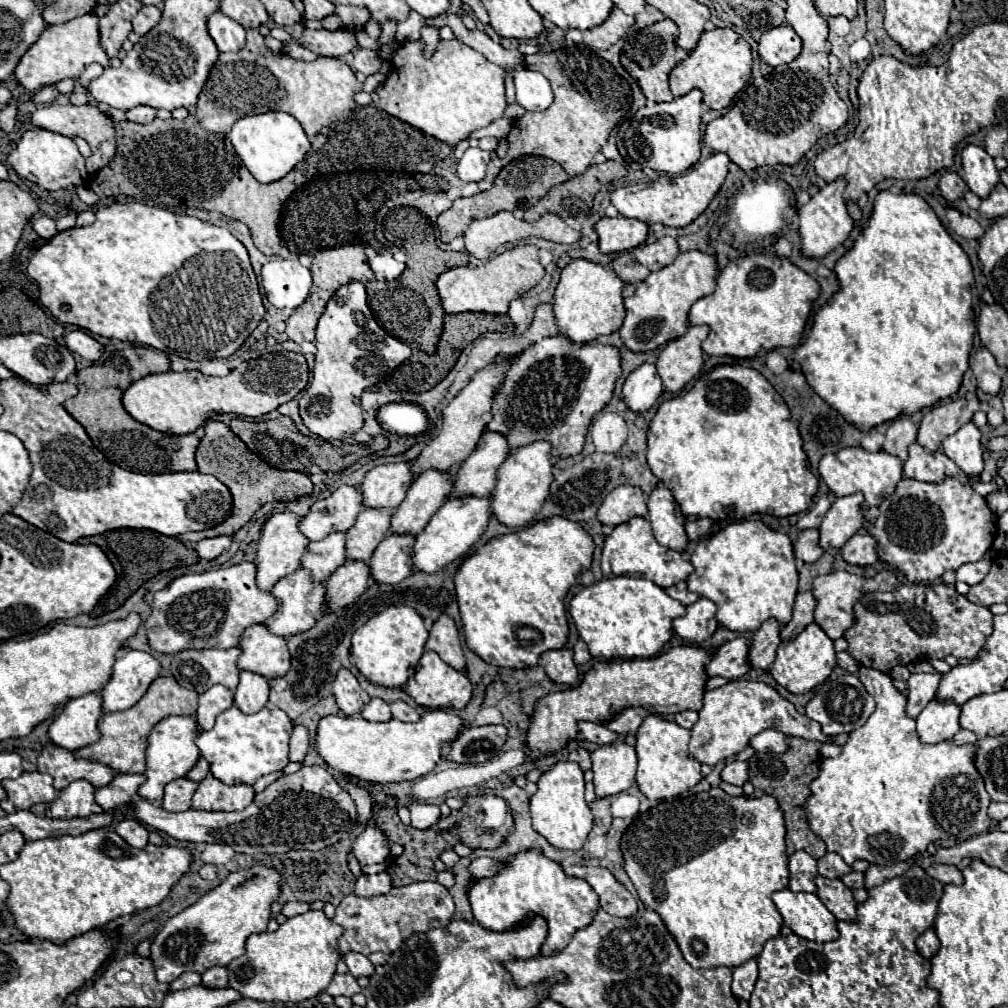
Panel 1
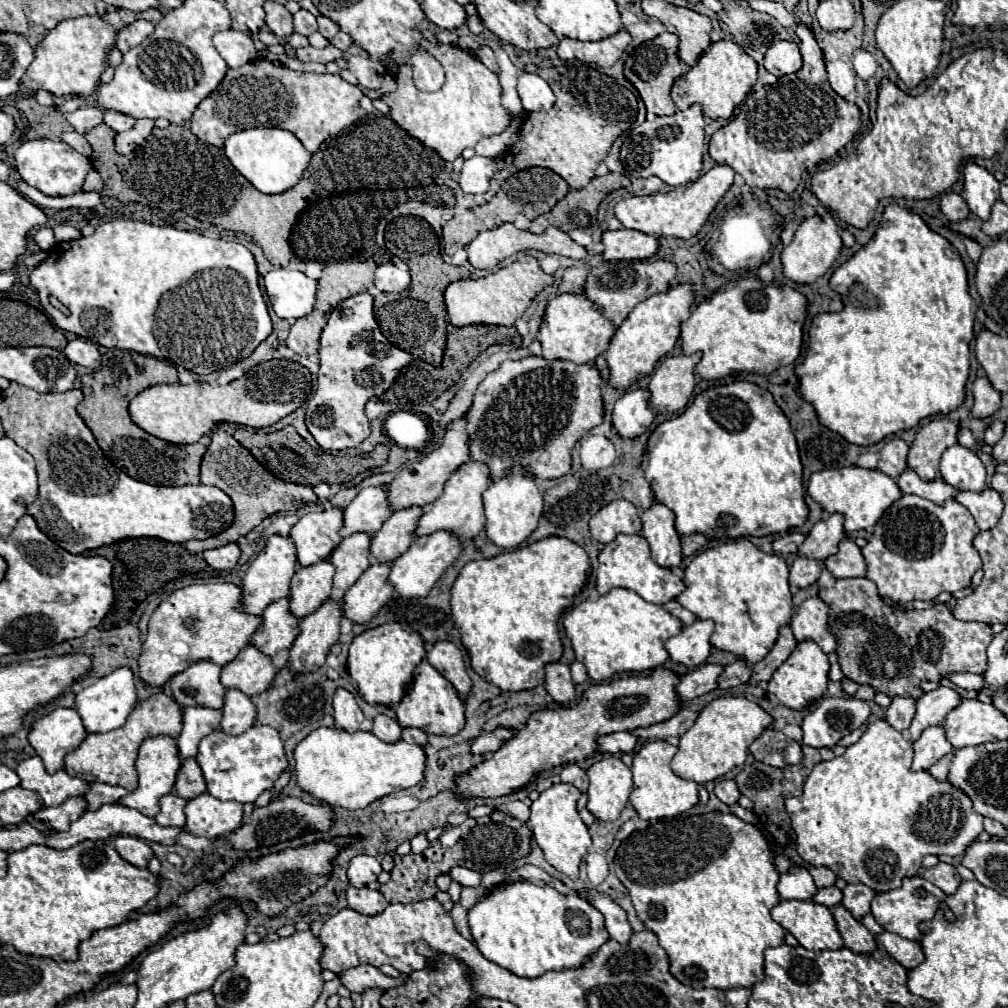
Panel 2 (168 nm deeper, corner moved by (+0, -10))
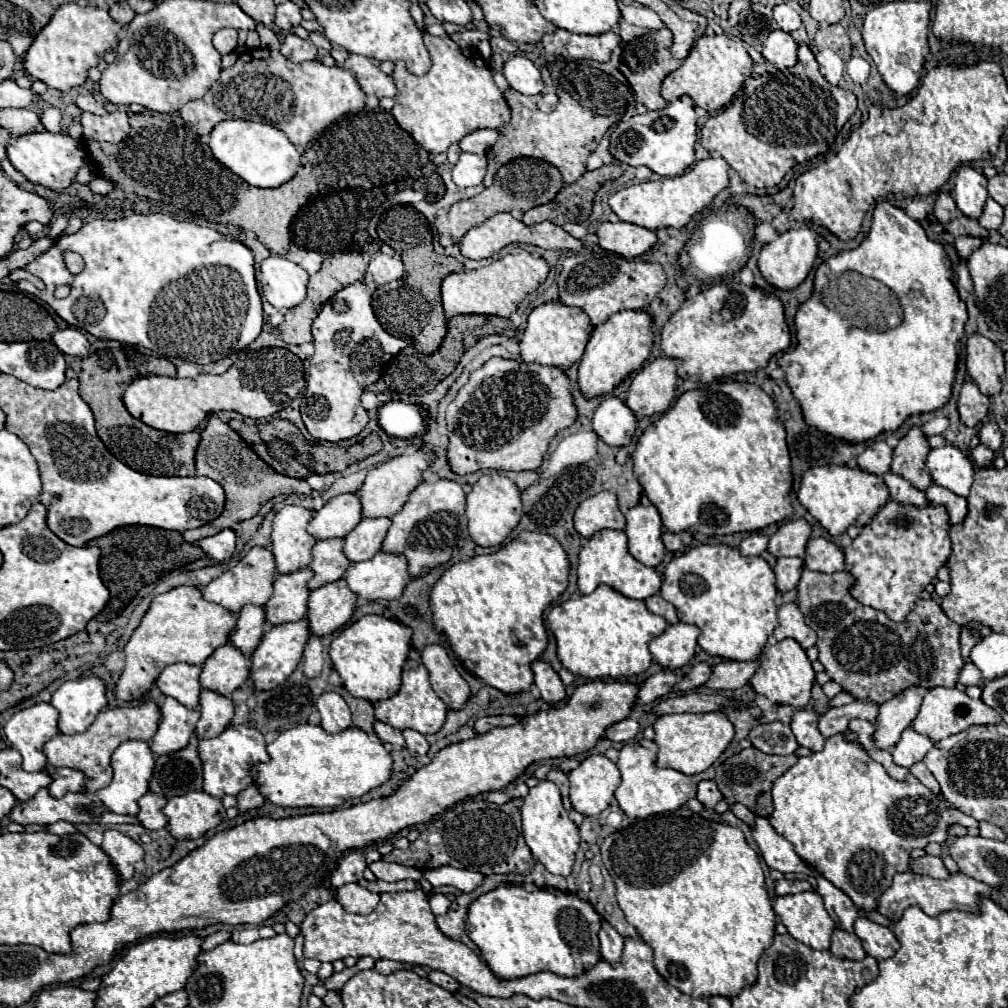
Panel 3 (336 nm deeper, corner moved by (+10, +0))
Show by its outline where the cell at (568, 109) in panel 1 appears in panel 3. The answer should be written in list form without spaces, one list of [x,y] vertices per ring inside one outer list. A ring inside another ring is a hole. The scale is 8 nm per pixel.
[[[546,85],[546,92],[555,93],[557,90],[557,95],[559,95],[559,105],[553,113],[541,113],[535,107],[533,97],[519,95],[513,89],[505,91],[505,99],[511,107],[511,121],[507,127],[503,127],[499,131],[497,143],[487,153],[489,167],[487,167],[487,175],[483,181],[487,187],[493,183],[493,175],[497,173],[497,169],[517,157],[535,157],[535,159],[543,159],[543,161],[559,167],[565,183],[573,183],[575,179],[579,179],[585,173],[585,163],[587,163],[589,153],[599,145],[601,137],[615,123],[615,119],[595,115],[591,109],[581,107],[567,91],[557,88],[557,85]]]

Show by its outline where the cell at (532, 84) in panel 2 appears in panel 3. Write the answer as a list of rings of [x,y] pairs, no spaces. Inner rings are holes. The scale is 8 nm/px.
[[[513,55],[503,65],[503,73],[509,85],[523,95],[539,95],[543,91],[541,71],[525,55]]]

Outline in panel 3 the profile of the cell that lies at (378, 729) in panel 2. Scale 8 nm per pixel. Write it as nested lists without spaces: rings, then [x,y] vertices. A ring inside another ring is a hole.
[[[375,723],[375,733],[377,737],[383,741],[383,743],[391,743],[391,745],[399,745],[399,747],[405,747],[405,739],[401,735],[401,731],[393,729],[391,725],[387,723]]]

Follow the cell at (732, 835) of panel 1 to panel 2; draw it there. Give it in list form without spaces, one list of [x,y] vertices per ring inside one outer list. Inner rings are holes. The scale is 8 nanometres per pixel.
[[[711,811],[711,813],[703,813],[703,815],[679,815],[679,817],[671,817],[671,819],[659,819],[659,821],[651,821],[649,827],[631,833],[617,849],[615,855],[615,873],[619,877],[619,881],[627,887],[631,901],[635,905],[637,917],[645,923],[645,927],[649,931],[653,931],[659,937],[661,947],[667,951],[669,955],[669,963],[671,963],[671,971],[673,975],[693,987],[693,989],[703,989],[703,987],[717,987],[717,989],[733,989],[733,987],[753,987],[753,983],[763,979],[763,951],[767,947],[777,947],[785,943],[785,929],[775,923],[769,915],[769,911],[781,901],[781,897],[777,895],[777,879],[779,879],[779,871],[775,867],[773,861],[773,851],[771,851],[771,843],[767,841],[767,837],[751,823],[741,821],[737,815],[733,813],[721,813],[721,811]]]

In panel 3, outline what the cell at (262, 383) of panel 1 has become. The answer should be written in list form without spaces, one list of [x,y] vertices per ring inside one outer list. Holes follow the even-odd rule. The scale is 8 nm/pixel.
[[[243,349],[239,351],[237,361],[223,375],[197,375],[195,379],[145,375],[127,387],[123,401],[127,411],[149,427],[167,433],[187,433],[217,411],[237,411],[251,419],[275,415],[277,411],[289,407],[303,389],[303,373],[301,359],[287,349]]]

